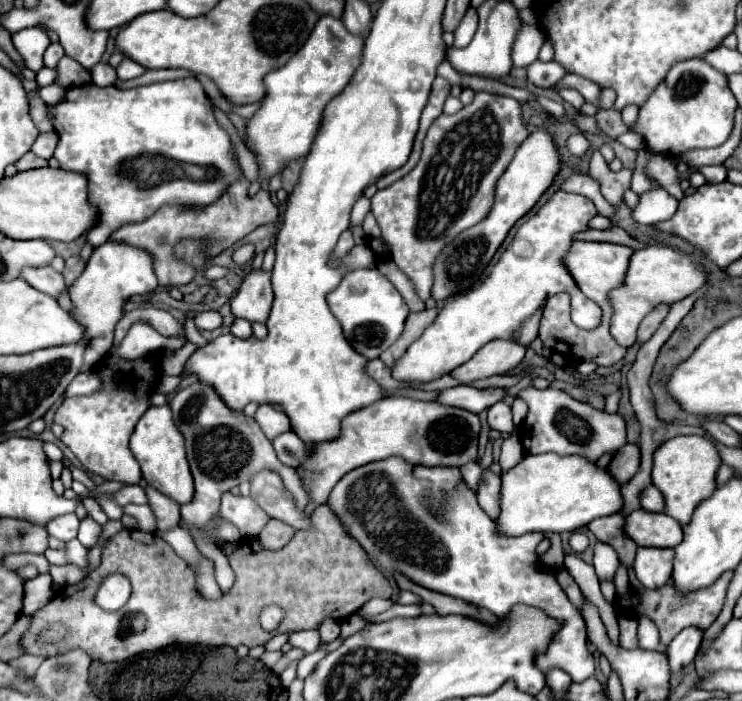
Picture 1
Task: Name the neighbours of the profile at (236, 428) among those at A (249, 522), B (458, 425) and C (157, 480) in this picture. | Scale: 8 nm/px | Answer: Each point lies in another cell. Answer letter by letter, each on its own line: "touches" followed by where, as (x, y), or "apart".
A: touches (220, 502)
B: touches (304, 484)
C: touches (186, 453)

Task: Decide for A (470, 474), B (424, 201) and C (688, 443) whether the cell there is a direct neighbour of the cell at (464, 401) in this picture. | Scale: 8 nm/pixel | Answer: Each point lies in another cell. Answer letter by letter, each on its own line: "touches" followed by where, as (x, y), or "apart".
A: apart
B: apart
C: apart

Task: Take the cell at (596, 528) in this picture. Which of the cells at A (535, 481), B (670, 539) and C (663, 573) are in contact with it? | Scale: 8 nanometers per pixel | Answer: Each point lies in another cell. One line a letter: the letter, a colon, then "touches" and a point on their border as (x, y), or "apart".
A: touches (602, 517)
B: touches (629, 535)
C: touches (634, 557)

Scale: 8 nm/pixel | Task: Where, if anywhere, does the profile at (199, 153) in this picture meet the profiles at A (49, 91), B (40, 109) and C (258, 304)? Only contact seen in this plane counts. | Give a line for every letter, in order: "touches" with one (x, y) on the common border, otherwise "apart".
A: touches (60, 101)
B: touches (50, 119)
C: apart

